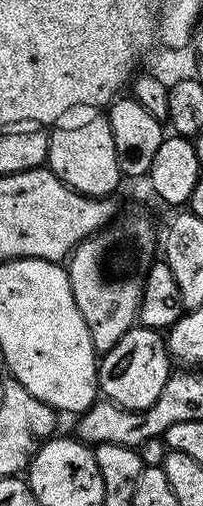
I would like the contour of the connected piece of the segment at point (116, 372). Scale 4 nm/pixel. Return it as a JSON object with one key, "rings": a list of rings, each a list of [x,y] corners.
{"rings":[[[136,325],[113,345],[113,349],[102,352],[99,365],[99,394],[108,403],[115,403],[122,411],[144,411],[149,409],[161,397],[161,389],[165,389],[168,379],[173,374],[171,359],[164,336],[154,327]]]}

